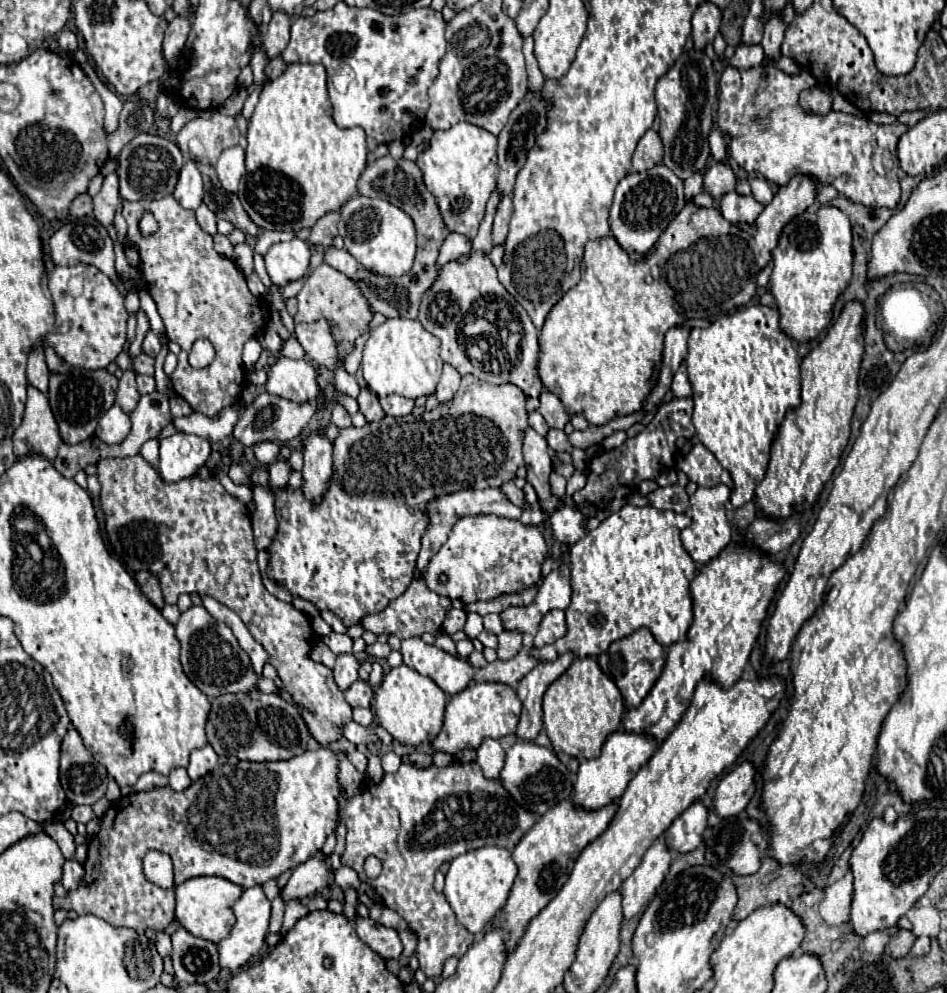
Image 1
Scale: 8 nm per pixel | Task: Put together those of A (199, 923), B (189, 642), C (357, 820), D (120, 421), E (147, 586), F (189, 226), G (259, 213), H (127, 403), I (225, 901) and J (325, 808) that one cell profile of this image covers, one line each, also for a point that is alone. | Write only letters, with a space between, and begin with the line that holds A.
A I
B
C
D
E
F
G
H
J

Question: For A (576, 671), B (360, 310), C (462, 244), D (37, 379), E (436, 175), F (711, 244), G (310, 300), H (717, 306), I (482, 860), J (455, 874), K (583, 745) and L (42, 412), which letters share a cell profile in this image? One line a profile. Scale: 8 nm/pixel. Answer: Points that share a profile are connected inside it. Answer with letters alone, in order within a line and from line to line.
A K
B G
C
D
E
F H
I J
L

